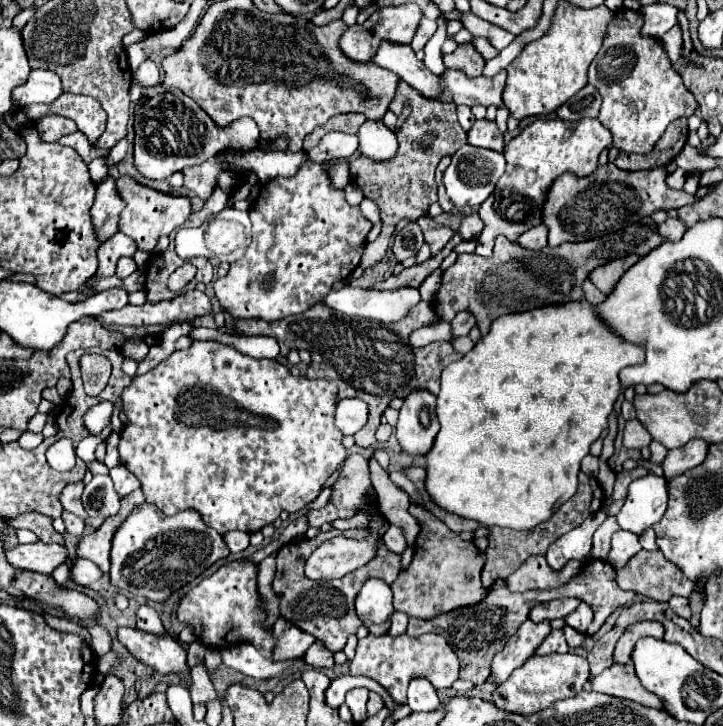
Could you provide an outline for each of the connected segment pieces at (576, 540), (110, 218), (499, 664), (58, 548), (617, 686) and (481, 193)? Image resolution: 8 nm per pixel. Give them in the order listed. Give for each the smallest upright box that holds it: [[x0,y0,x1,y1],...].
[[547,512,607,570],[91,176,123,242],[491,620,551,682],[7,544,69,574],[591,664,663,710],[443,144,505,206]]

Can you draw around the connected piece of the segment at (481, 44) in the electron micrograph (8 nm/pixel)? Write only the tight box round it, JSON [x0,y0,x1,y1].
[473,38,497,60]

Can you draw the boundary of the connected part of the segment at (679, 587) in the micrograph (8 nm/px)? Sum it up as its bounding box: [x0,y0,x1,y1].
[617,552,695,602]

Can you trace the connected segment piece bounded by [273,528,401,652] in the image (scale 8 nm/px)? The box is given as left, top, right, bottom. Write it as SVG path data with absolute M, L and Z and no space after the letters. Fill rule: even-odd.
M355 528L355 530L329 530L329 532L321 532L317 538L305 538L301 542L291 542L285 544L279 552L277 552L277 576L273 580L273 588L275 592L283 598L281 600L281 616L285 616L289 622L293 622L295 626L299 626L301 630L313 634L317 640L321 640L331 652L339 652L345 648L345 642L351 634L357 632L357 628L363 624L355 612L355 596L361 590L361 586L369 580L369 578L381 578L387 584L393 584L399 570L401 570L401 556L395 556L395 552L387 552L387 546L383 544L383 540L377 542L377 554L371 562L367 562L365 566L361 566L359 570L339 578L339 580L309 580L303 572L305 568L305 560L309 558L309 554L321 546L321 542L325 542L327 538L333 536L347 536L353 540L365 540L371 530L369 528Z

